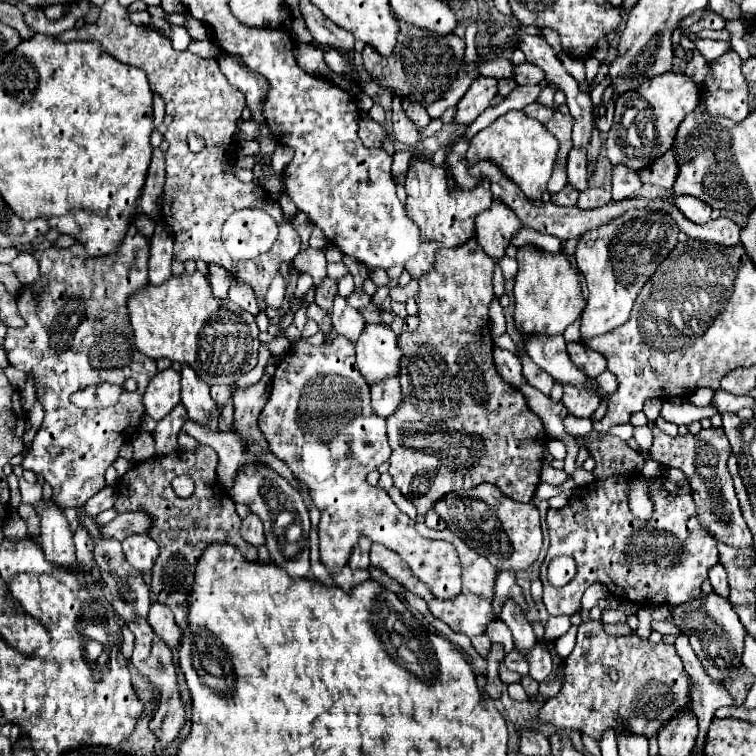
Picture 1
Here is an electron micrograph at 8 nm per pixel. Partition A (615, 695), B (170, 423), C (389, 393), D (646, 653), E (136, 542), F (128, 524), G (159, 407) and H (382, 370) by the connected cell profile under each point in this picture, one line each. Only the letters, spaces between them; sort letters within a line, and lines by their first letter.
A D
B
C
E
F
G
H

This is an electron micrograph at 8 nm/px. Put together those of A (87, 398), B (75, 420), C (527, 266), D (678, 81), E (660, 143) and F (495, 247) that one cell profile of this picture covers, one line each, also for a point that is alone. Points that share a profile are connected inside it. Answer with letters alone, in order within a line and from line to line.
A
B
C
D E
F

